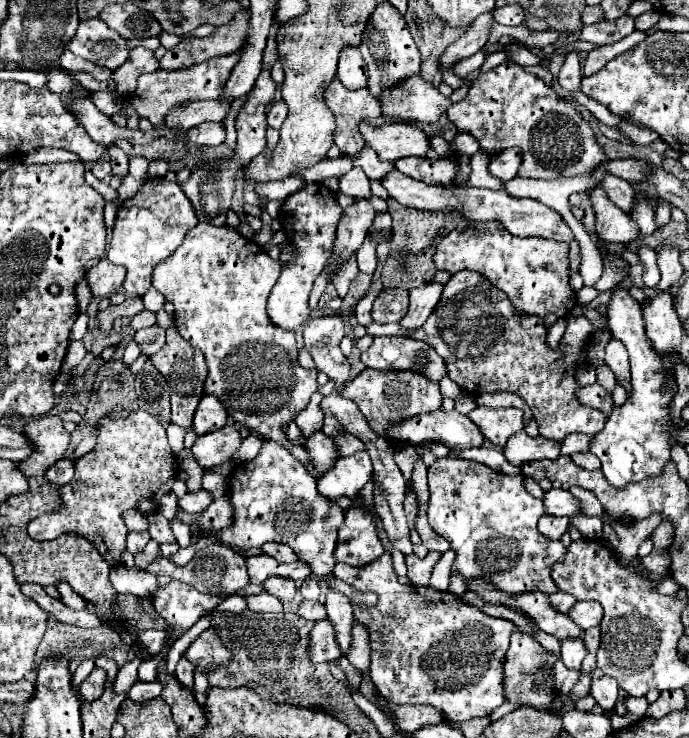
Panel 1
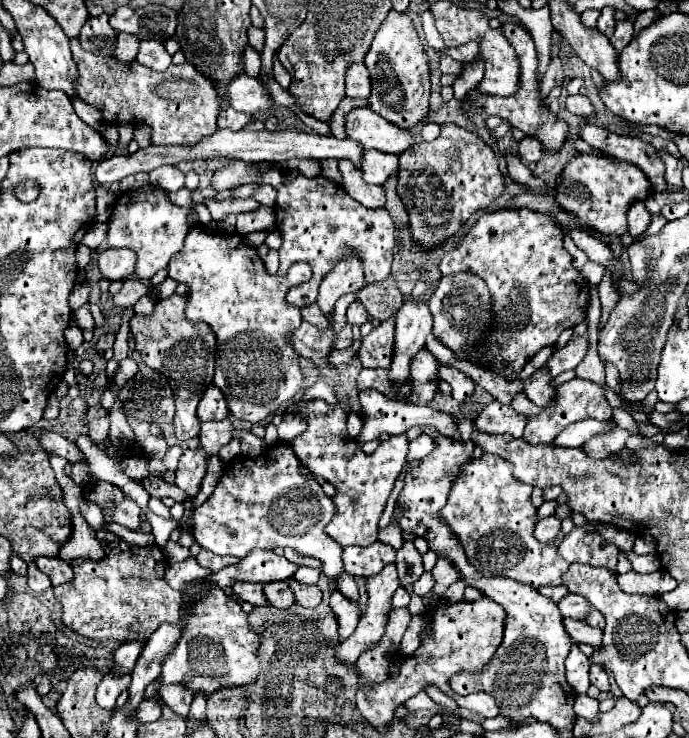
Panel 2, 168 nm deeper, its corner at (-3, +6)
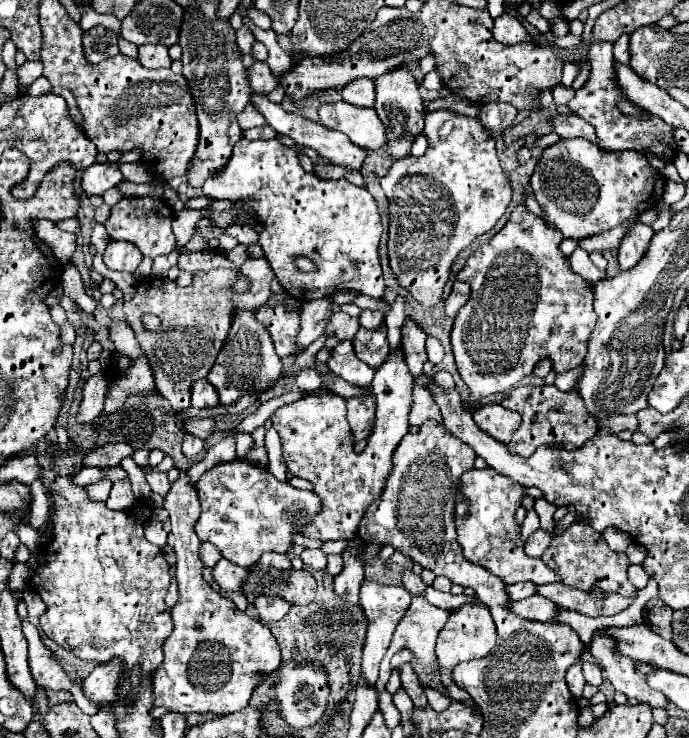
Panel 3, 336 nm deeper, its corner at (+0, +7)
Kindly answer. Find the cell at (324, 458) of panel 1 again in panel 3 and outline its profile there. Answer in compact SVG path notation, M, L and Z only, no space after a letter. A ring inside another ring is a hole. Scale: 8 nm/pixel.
M402 353L392 355L384 365L380 365L376 369L374 381L372 381L372 393L376 395L376 405L378 405L376 429L368 437L368 445L360 455L356 455L352 445L348 443L348 441L352 441L352 433L350 433L350 425L346 421L346 399L342 399L340 395L308 395L308 423L306 425L302 423L302 427L300 425L296 427L296 405L302 405L304 401L290 403L290 405L284 405L274 411L272 423L280 435L284 461L286 461L290 473L294 477L310 481L314 487L312 491L320 497L320 503L322 503L320 513L316 513L308 525L300 527L300 535L320 539L320 541L334 541L334 539L348 541L358 533L360 519L364 517L368 505L380 495L380 489L384 489L384 477L388 477L388 469L392 467L390 461L392 461L394 449L402 441L402 437L408 433L408 427L410 427L408 413L410 413L410 405L412 405L412 383L414 383L414 377L412 377L412 373L408 373L408 367L406 367Z

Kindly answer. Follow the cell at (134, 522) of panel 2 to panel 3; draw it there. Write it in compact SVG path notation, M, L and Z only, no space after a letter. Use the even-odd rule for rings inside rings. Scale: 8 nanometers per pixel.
M122 479L122 481L114 481L112 489L110 489L110 497L106 501L108 509L130 509L136 503L136 497L130 489L130 481Z

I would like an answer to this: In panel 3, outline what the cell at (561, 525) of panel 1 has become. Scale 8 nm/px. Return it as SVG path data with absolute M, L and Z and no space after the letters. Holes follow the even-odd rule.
M538 529L538 531L526 541L524 553L526 553L528 557L542 557L542 553L544 553L544 551L548 549L548 545L550 545L550 539L552 539L550 533L544 533L542 529Z

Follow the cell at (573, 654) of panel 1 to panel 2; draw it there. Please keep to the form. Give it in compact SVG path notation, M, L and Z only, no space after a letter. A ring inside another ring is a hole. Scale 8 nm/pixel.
M577 644L571 646L571 652L565 660L565 668L567 668L567 682L575 688L575 692L587 692L589 688L589 658L579 650Z

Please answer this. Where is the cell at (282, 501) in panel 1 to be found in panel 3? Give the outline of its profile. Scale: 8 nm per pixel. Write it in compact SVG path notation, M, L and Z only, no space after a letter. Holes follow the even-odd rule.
M236 459L206 471L196 483L200 499L200 517L194 525L200 541L214 543L224 559L246 569L254 567L264 551L286 553L292 535L308 517L320 511L320 499L312 491L280 483L270 471Z

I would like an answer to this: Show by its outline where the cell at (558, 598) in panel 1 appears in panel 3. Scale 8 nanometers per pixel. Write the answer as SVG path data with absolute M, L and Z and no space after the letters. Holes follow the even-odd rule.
M516 583L516 585L508 585L506 587L506 593L508 593L508 597L514 601L518 601L518 599L526 599L526 597L530 597L530 595L534 595L536 593L536 589L534 589L534 585L532 583Z

